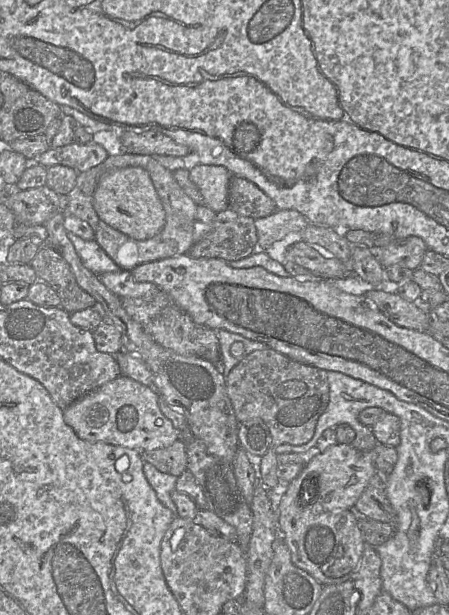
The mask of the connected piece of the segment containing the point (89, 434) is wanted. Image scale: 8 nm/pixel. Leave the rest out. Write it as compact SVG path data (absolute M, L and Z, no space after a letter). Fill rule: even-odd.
M120 375L69 405L63 411L63 418L80 439L91 443L118 445L139 452L161 449L180 440L180 433L162 413L159 399L153 386Z

